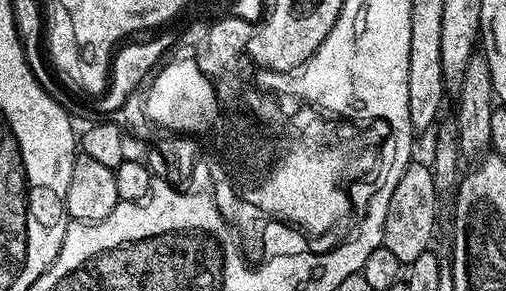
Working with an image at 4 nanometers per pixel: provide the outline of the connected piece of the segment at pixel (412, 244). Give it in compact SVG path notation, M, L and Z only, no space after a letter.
M411 162L404 174L400 174L400 182L392 190L392 202L388 202L388 214L384 214L382 247L392 250L403 266L409 266L431 247L430 239L438 224L438 200L440 194L429 163Z

